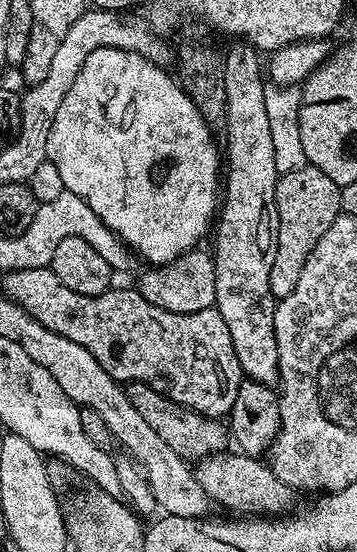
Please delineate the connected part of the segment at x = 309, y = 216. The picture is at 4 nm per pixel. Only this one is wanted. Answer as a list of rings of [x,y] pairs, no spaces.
[[[311,165],[281,174],[276,186],[276,252],[274,265],[270,267],[270,289],[278,301],[294,293],[298,277],[302,277],[302,265],[306,265],[314,245],[322,241],[326,229],[330,229],[330,225],[334,225],[334,221],[341,215],[340,188],[334,181],[330,181],[330,177],[326,177],[326,173],[322,173],[322,169]]]

